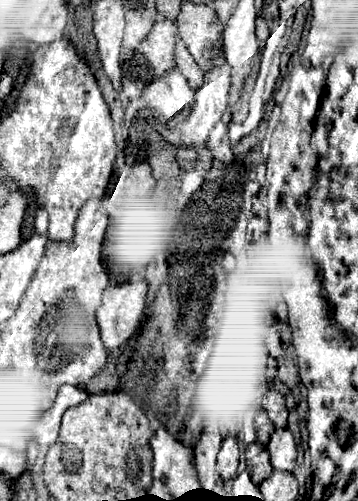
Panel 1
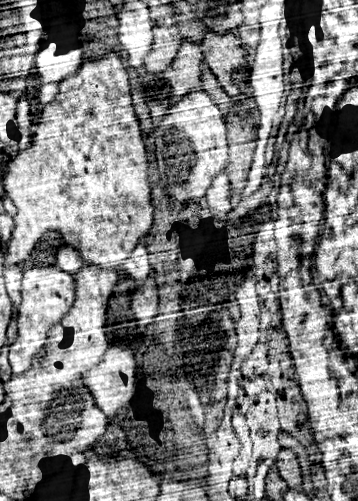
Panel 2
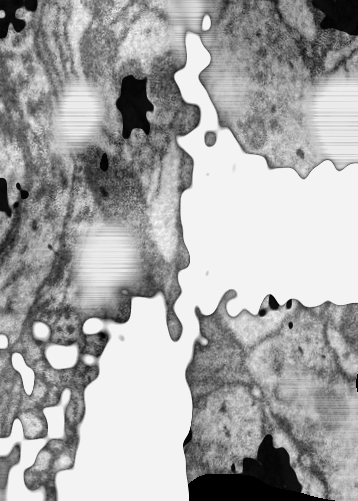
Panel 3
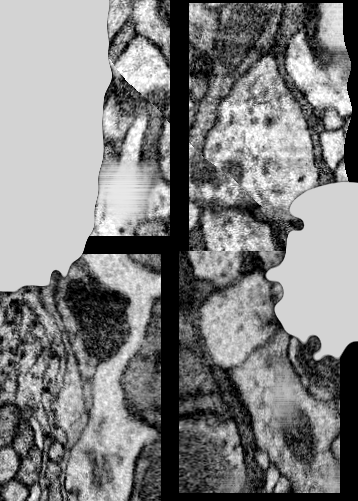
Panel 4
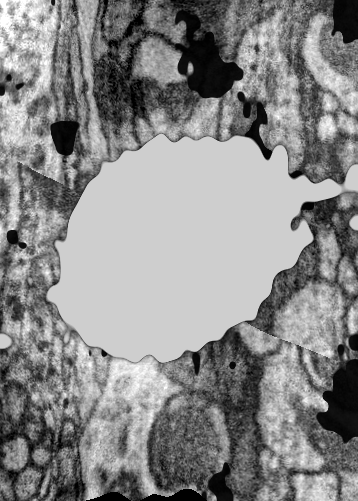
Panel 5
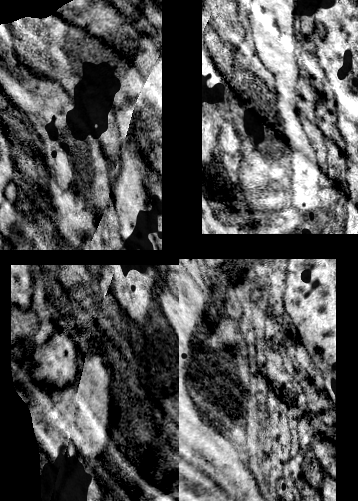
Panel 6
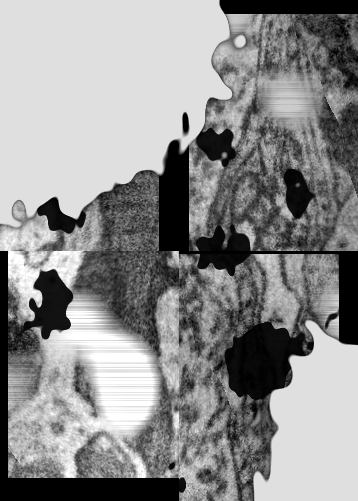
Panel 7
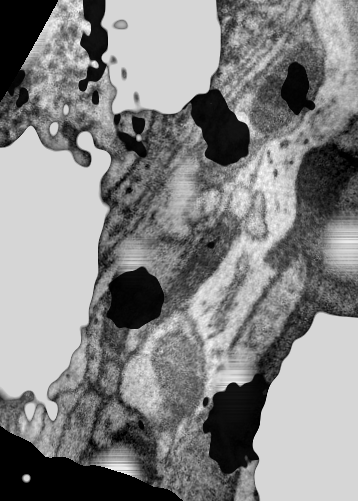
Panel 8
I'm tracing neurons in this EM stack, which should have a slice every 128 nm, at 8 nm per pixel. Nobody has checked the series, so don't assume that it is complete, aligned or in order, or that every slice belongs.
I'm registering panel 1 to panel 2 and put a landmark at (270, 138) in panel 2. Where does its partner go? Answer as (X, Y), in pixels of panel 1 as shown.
(266, 79)

